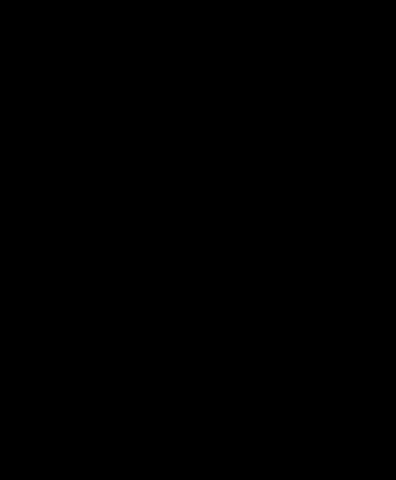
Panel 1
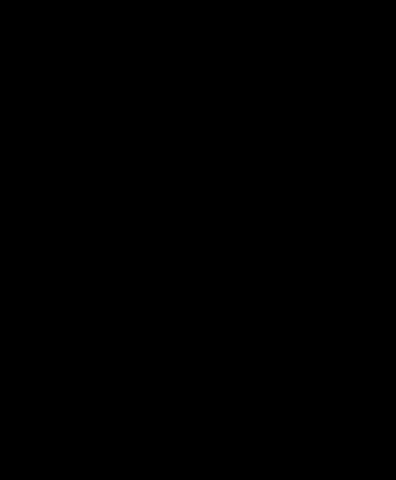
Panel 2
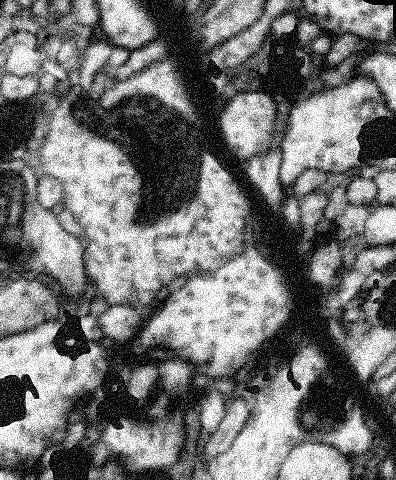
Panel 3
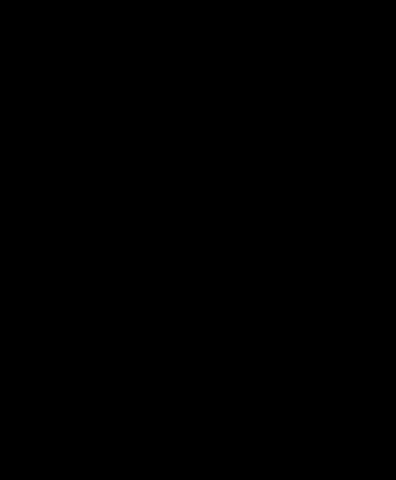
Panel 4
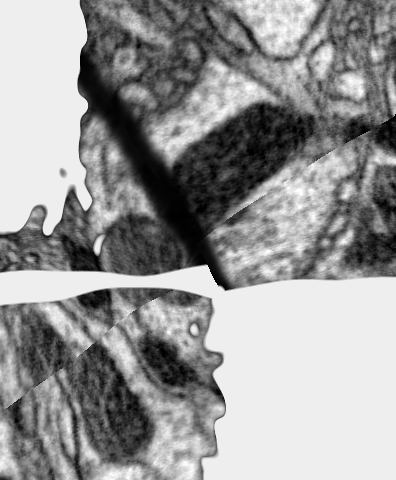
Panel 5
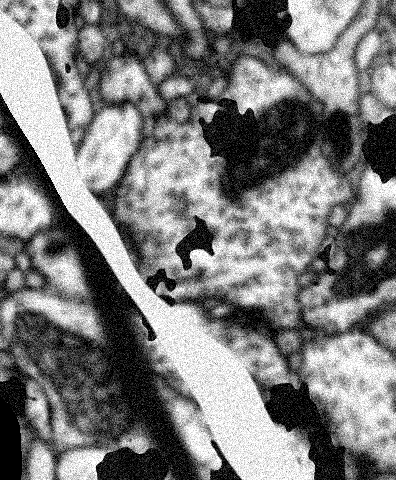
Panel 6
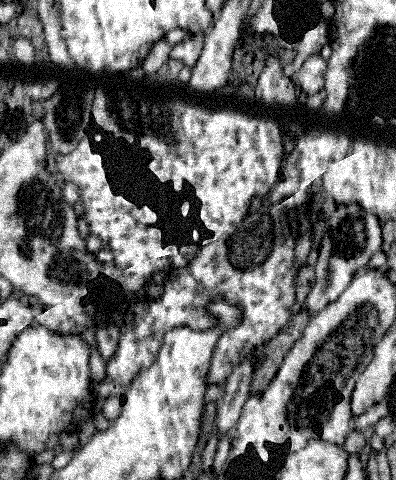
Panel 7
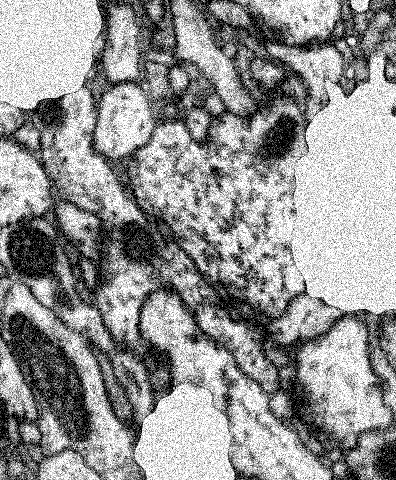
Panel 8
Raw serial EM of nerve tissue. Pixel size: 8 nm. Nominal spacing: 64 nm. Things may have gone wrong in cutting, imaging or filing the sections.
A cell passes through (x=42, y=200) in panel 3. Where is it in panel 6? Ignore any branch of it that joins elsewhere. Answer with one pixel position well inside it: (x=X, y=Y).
(x=339, y=214)

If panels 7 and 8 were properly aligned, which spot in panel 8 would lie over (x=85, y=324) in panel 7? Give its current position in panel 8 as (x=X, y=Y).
(x=305, y=329)

